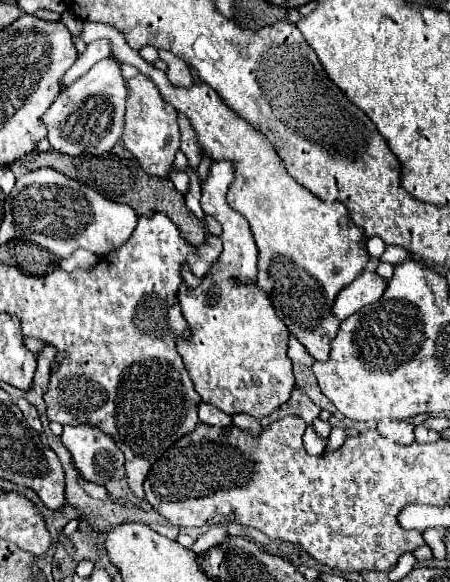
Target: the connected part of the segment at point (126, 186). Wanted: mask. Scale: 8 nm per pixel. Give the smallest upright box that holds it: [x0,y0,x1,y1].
[20,151,206,247]

